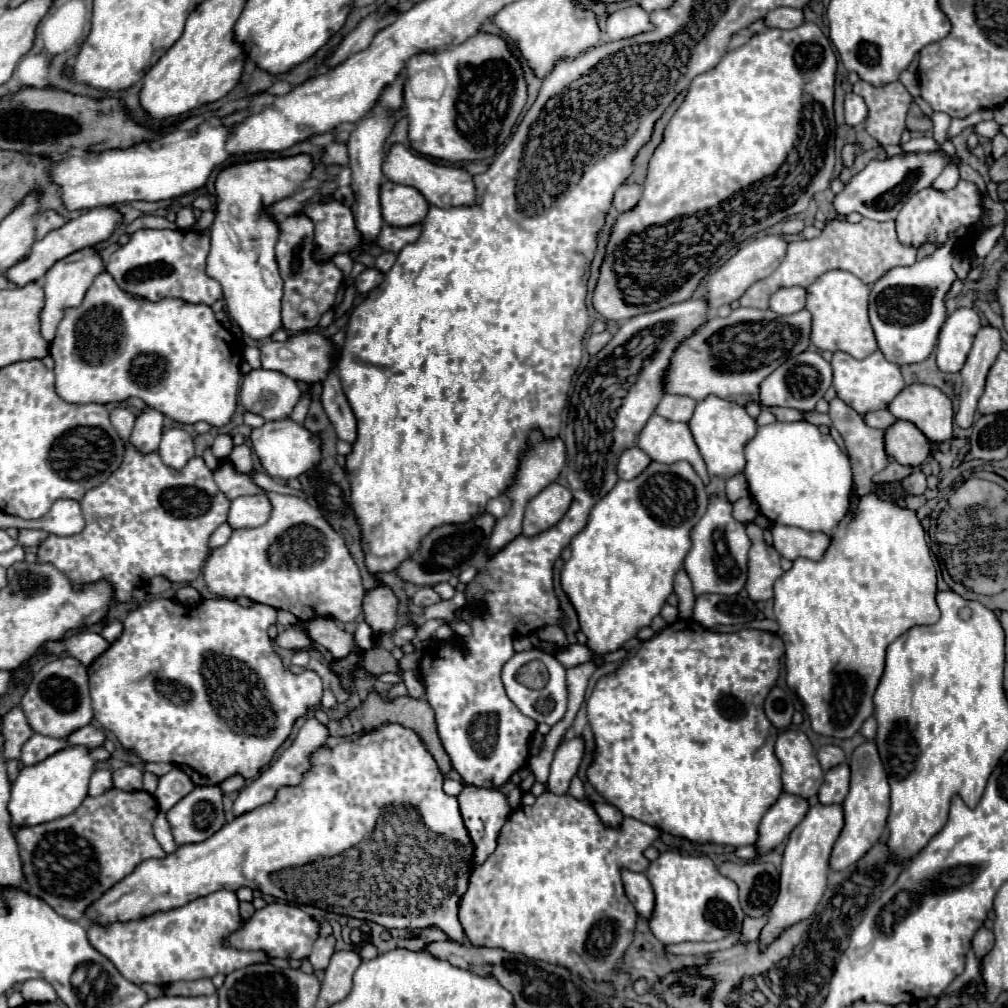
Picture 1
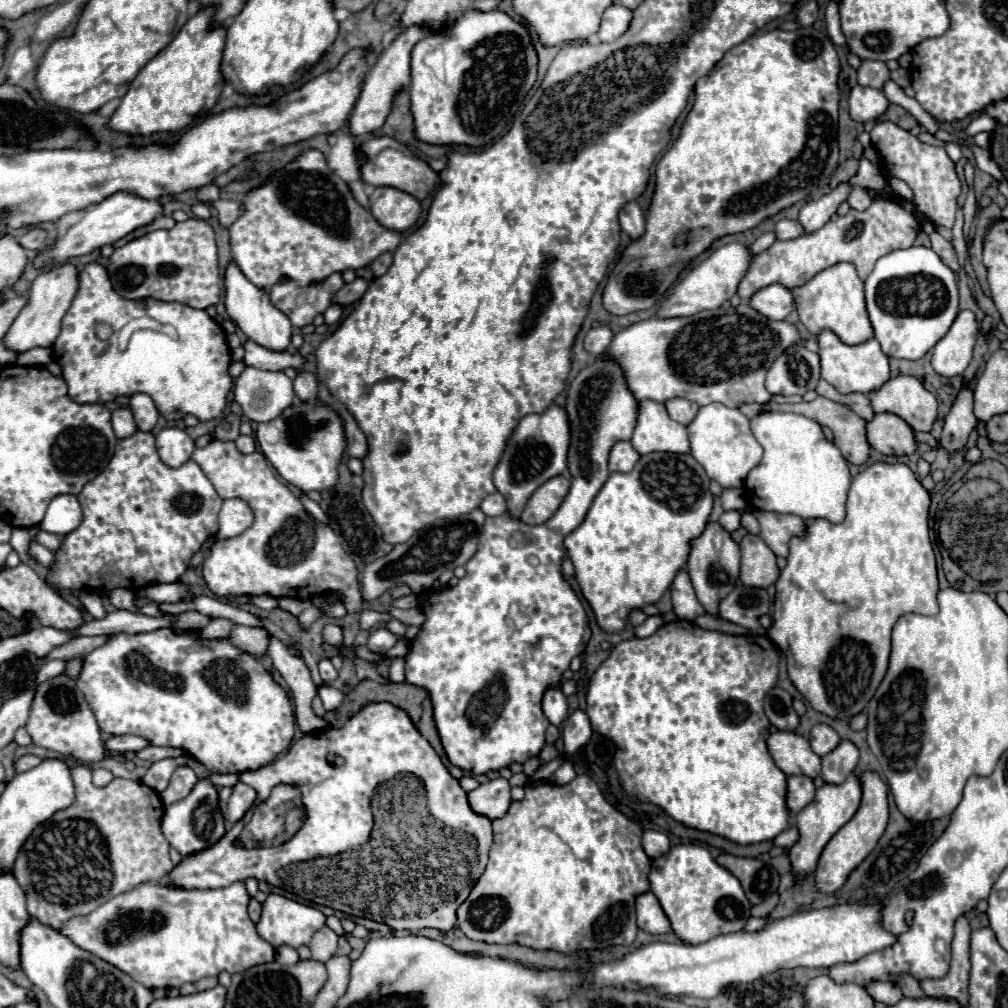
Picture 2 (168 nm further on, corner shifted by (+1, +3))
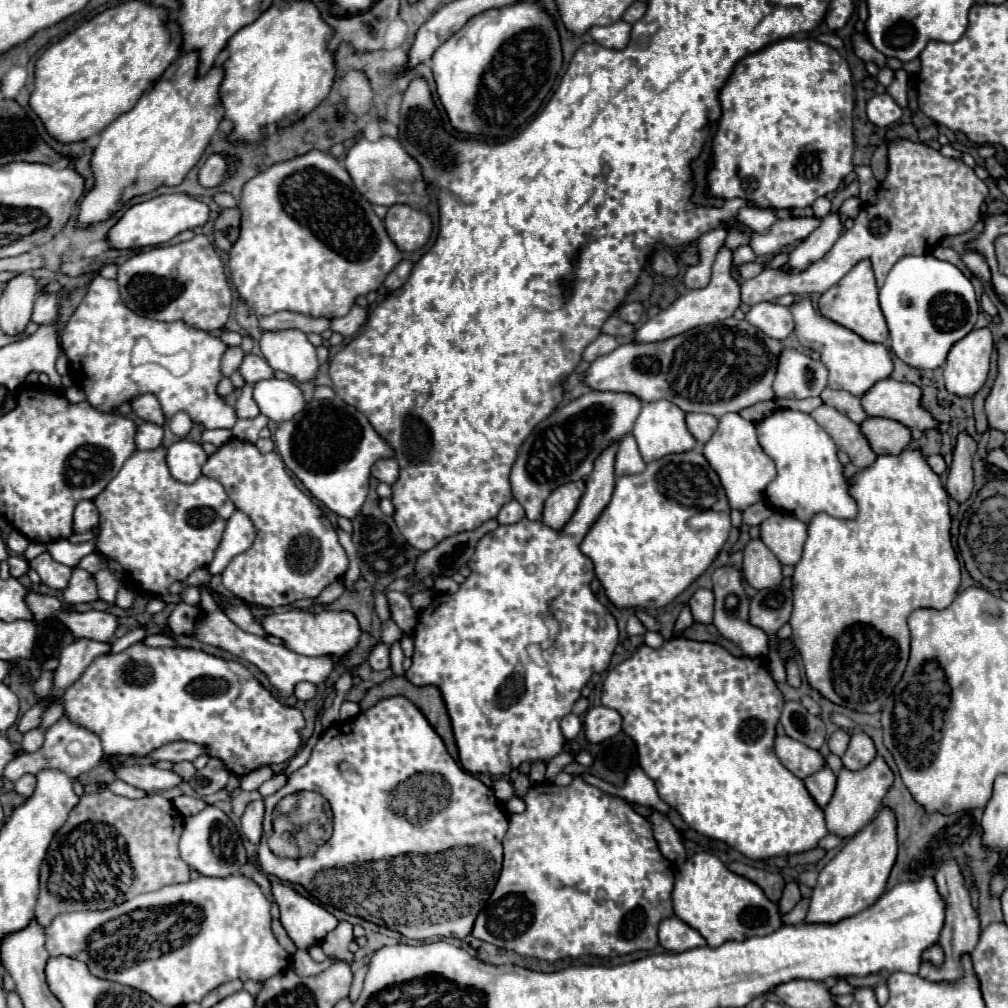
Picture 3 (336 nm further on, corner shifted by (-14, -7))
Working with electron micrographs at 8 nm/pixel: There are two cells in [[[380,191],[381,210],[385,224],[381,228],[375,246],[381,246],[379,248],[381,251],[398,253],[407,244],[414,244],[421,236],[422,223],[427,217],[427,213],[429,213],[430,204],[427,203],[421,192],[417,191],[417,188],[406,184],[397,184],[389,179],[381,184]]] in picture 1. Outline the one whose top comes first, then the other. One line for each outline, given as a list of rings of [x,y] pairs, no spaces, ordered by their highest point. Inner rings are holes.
[[[386,179],[380,191],[382,216],[386,225],[404,227],[424,222],[430,204],[417,188]]]
[[[422,224],[414,226],[395,227],[383,225],[375,246],[381,246],[379,250],[398,253],[403,250],[407,244],[414,244],[421,236]]]

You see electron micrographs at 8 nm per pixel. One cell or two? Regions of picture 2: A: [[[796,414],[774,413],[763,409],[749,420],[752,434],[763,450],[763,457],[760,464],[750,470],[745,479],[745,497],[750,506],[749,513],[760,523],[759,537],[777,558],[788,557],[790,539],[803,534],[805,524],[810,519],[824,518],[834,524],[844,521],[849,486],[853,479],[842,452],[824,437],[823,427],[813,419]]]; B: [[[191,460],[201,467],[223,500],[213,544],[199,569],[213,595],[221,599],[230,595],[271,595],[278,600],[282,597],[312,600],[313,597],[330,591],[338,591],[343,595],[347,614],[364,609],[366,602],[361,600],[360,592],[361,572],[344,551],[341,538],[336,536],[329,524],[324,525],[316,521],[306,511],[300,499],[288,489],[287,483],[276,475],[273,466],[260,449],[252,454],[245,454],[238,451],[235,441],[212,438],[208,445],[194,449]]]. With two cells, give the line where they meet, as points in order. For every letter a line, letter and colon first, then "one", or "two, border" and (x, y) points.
A: two, border (750, 509), (759, 508), (761, 510), (796, 514), (805, 523)
B: two, border (223, 500), (231, 497), (240, 498), (252, 511), (253, 521), (237, 535), (213, 542)

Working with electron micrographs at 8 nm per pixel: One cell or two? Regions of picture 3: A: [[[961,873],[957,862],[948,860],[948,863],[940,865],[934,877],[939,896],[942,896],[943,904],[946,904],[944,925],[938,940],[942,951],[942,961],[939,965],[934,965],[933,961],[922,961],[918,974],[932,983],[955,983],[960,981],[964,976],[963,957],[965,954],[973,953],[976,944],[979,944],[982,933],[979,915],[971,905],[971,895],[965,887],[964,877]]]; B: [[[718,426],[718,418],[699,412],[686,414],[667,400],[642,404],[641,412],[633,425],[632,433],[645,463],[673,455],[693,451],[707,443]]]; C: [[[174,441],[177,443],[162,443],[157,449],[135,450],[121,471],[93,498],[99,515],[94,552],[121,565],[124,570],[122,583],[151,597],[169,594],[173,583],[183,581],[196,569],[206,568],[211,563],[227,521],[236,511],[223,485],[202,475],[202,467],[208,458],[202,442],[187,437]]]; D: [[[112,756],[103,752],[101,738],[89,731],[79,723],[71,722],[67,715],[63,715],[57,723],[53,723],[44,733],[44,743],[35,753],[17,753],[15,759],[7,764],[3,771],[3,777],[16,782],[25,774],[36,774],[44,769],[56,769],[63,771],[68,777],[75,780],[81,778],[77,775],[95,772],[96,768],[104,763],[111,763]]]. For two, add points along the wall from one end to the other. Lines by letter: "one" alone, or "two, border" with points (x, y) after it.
A: one
B: two, border (686, 414), (686, 428), (699, 446)
C: two, border (168, 445), (166, 465), (172, 476), (182, 482), (192, 482), (201, 473)
D: one

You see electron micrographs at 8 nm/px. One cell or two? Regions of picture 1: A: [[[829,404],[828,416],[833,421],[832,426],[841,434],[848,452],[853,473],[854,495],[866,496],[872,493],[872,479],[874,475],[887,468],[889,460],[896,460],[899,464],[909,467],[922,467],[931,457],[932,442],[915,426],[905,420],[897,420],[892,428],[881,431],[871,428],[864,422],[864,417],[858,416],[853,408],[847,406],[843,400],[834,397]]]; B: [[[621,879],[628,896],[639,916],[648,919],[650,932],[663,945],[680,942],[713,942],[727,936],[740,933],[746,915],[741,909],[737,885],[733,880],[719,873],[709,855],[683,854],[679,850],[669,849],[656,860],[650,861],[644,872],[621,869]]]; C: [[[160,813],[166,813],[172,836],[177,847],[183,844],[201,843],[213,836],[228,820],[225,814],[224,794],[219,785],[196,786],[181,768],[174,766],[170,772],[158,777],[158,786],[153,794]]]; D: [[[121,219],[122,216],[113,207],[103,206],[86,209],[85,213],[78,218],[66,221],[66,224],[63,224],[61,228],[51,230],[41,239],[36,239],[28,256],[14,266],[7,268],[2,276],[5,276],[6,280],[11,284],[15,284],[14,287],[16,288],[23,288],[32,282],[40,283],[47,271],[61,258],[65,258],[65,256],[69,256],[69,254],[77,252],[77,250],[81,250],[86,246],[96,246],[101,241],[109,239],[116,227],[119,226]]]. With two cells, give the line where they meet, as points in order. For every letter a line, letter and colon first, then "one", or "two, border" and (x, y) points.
A: two, border (885, 431), (884, 451), (890, 458)
B: two, border (645, 873), (654, 896), (652, 911), (647, 918)
C: two, border (196, 787), (180, 799), (165, 812)
D: one

